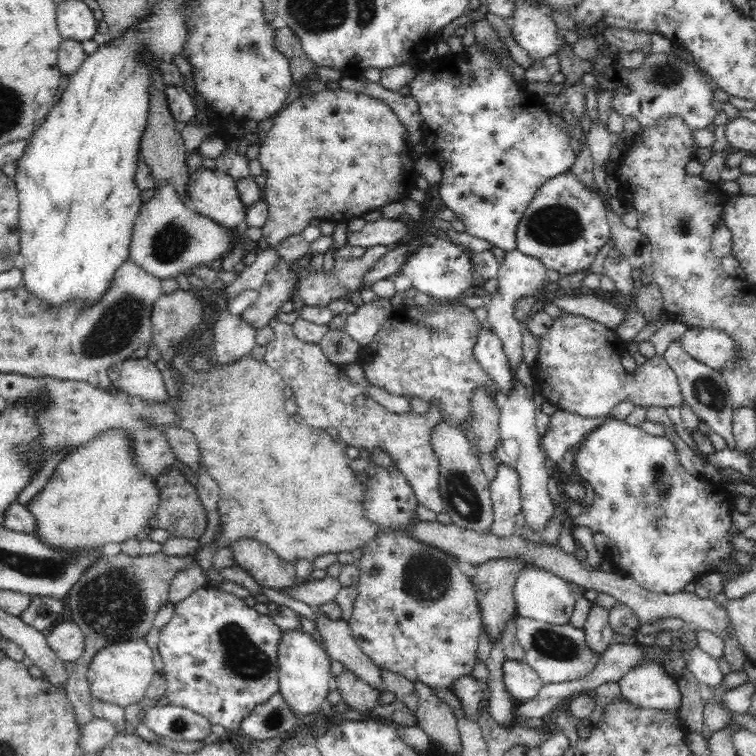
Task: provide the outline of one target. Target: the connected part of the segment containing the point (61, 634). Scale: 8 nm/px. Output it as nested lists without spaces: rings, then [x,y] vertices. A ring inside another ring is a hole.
[[[64,622],[52,630],[48,636],[50,648],[56,652],[60,660],[64,660],[68,666],[72,666],[78,658],[82,658],[86,650],[86,640],[78,624]]]

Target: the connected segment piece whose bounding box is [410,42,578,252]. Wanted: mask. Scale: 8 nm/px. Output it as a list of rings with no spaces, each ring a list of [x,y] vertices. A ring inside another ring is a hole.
[[[472,42],[464,50],[462,58],[434,58],[432,62],[422,64],[416,72],[418,76],[410,82],[410,96],[418,102],[418,110],[422,114],[426,142],[424,154],[436,160],[442,168],[438,198],[456,214],[470,236],[484,238],[504,252],[514,250],[518,222],[536,192],[548,180],[572,170],[578,158],[570,148],[572,138],[554,124],[554,118],[550,118],[550,110],[542,98],[528,94],[524,84],[514,80],[514,76],[502,66],[500,56],[488,46]]]

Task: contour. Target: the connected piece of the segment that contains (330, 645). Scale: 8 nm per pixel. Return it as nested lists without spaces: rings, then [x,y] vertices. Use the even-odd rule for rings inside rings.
[[[314,608],[314,616],[316,616],[316,630],[324,642],[330,660],[342,662],[344,668],[358,674],[362,682],[366,682],[368,686],[376,688],[382,694],[384,690],[382,690],[380,670],[374,664],[374,660],[356,644],[358,640],[352,636],[350,622],[330,620],[320,608]]]

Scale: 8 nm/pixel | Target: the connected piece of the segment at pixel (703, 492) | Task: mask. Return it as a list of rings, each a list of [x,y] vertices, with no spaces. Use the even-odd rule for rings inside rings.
[[[608,416],[578,450],[578,472],[594,488],[596,498],[590,512],[582,512],[578,502],[566,500],[572,522],[576,528],[588,526],[594,532],[602,532],[610,540],[608,560],[620,574],[634,578],[648,592],[668,596],[682,592],[686,584],[698,582],[706,574],[718,572],[722,580],[738,580],[744,574],[742,566],[734,560],[734,552],[738,552],[736,536],[742,534],[732,518],[734,494],[722,482],[718,484],[714,474],[696,478],[684,470],[670,440],[650,436],[642,428]]]

